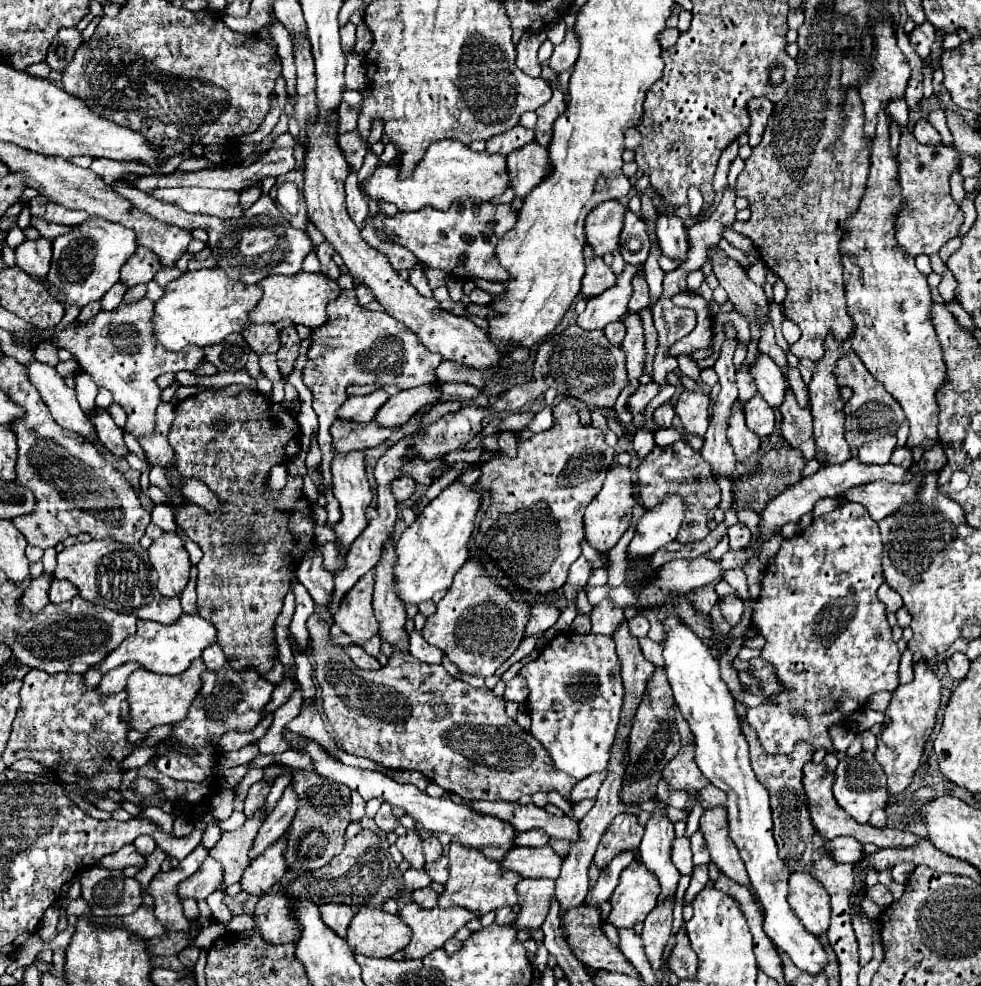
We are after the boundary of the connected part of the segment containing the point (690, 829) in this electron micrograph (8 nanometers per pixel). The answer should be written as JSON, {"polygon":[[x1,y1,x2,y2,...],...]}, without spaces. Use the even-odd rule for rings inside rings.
{"polygon":[[696,802,693,810,689,814,687,821,686,821,687,823,687,828,685,832,686,838,690,839,692,834,694,834,694,832,696,832,699,829,699,820,703,812,704,812,703,807,700,805,699,802]]}

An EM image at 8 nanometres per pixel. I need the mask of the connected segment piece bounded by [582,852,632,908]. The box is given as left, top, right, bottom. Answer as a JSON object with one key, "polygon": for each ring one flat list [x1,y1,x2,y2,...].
{"polygon":[[624,852,624,856,616,856,616,860,612,860,606,870,600,870,600,876,594,884,594,888,586,894,584,904,582,906,602,906,604,902,610,900,614,888,618,886,618,876,620,872,632,862,632,852]]}

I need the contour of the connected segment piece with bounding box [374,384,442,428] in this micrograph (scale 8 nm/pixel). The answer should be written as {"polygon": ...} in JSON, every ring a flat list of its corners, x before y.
{"polygon":[[436,384,418,386,412,390,400,390,396,396,390,396,374,416,374,422,380,428,398,428,404,424,414,412,424,406,434,404,442,394,436,390]]}

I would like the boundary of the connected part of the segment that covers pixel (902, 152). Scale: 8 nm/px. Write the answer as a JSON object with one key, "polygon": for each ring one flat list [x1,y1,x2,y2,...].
{"polygon":[[902,128,898,146,898,182,904,198,904,210,896,216,896,240,910,254,934,254,950,238,954,238,962,226,962,210,954,204,950,195,950,174,956,170,960,152,954,144,920,144,912,132]]}

